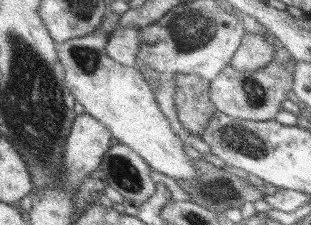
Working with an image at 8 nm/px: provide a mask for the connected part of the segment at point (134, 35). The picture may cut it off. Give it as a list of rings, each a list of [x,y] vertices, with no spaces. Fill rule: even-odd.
[[[140,26],[119,27],[109,34],[106,44],[106,55],[110,59],[134,68],[136,66],[136,54],[140,50],[142,28]]]

